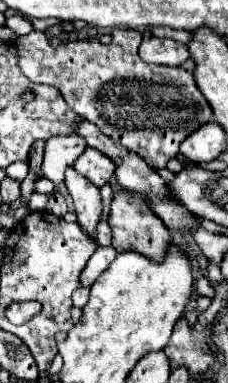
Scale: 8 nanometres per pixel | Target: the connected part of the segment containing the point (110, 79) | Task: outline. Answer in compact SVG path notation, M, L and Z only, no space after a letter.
M114 29L112 41L108 45L100 43L98 39L76 39L54 47L48 41L46 33L32 31L16 39L16 49L18 65L32 83L46 83L58 87L68 105L84 119L94 123L106 137L124 145L128 151L140 155L152 169L164 169L168 161L178 155L180 143L186 137L190 137L192 131L212 121L212 107L196 87L194 75L190 71L182 67L144 63L138 55L140 43L142 43L140 31Z

